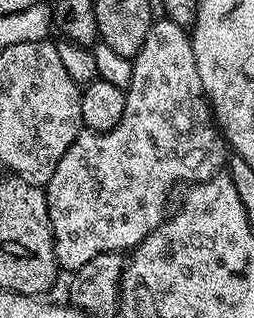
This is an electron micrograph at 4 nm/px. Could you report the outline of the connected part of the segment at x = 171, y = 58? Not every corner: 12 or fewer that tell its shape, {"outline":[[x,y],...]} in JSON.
{"outline":[[155,18],[124,117],[44,184],[66,273],[133,251],[228,144],[187,30]]}

